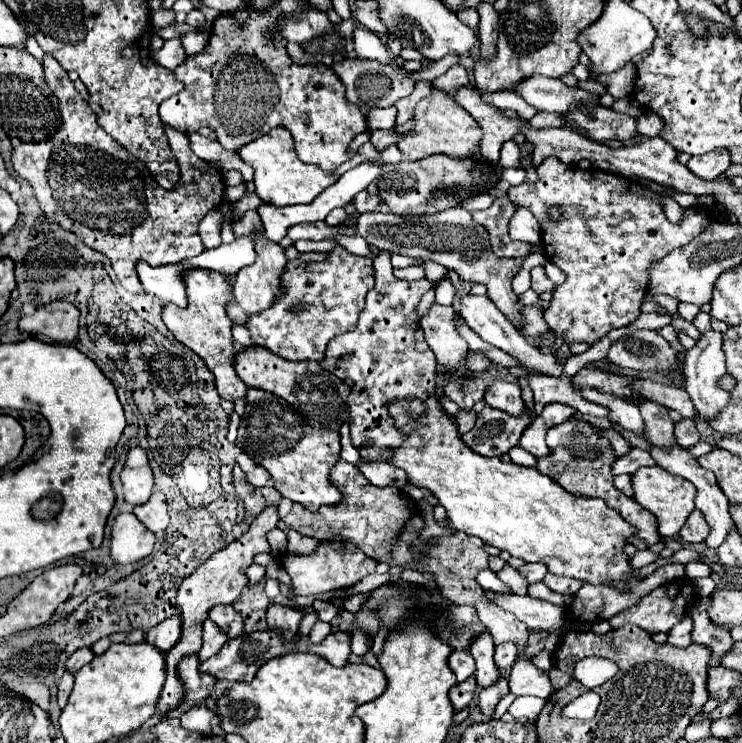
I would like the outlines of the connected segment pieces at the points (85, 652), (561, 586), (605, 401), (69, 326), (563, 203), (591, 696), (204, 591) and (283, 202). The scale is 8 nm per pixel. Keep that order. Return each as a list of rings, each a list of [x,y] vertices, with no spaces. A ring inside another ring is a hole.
[[[80,648],[80,650],[76,650],[76,652],[68,658],[68,662],[66,662],[66,670],[72,672],[72,674],[76,674],[84,664],[92,662],[92,658],[94,658],[94,652],[92,652],[90,648]]]
[[[546,574],[542,582],[558,594],[576,594],[578,588],[582,586],[578,580],[570,580],[570,578],[564,578],[564,576],[552,576],[552,574]]]
[[[576,388],[576,392],[580,392],[590,402],[606,406],[610,410],[610,420],[616,422],[620,428],[640,434],[640,428],[644,424],[640,424],[640,410],[636,404],[624,404],[624,400],[612,400],[612,396],[600,396],[598,392],[584,392],[582,388]]]
[[[56,300],[38,308],[32,316],[20,318],[20,330],[28,334],[44,334],[54,342],[74,342],[78,338],[80,312],[66,300]]]
[[[546,158],[536,168],[536,172],[540,176],[536,184],[524,182],[520,186],[512,186],[508,190],[508,196],[514,202],[514,206],[526,206],[532,210],[542,228],[542,246],[546,258],[567,275],[564,284],[556,288],[544,318],[548,326],[566,344],[584,342],[592,346],[610,330],[624,328],[638,318],[642,298],[646,294],[644,272],[648,272],[648,264],[652,264],[652,260],[660,260],[660,256],[666,256],[668,252],[672,252],[672,248],[680,248],[694,240],[710,225],[712,215],[703,207],[687,208],[682,222],[674,224],[666,218],[664,208],[656,200],[652,190],[642,186],[640,182],[624,176],[612,176],[596,168],[582,170],[576,164],[562,164],[556,158]],[[551,206],[562,210],[562,216],[558,220],[548,218],[547,212]]]
[[[586,692],[578,696],[576,700],[570,702],[563,709],[563,715],[568,718],[578,718],[580,720],[590,720],[596,714],[596,708],[600,704],[600,696],[596,692]]]
[[[266,506],[260,516],[250,524],[250,530],[246,534],[242,534],[238,540],[230,542],[226,548],[214,552],[202,566],[198,566],[190,576],[186,576],[178,588],[178,604],[180,604],[180,610],[182,610],[182,638],[180,642],[166,654],[166,684],[164,684],[164,690],[162,690],[162,696],[158,700],[158,706],[156,706],[156,714],[162,716],[166,714],[168,710],[176,708],[176,704],[180,704],[182,700],[182,686],[180,686],[180,680],[176,676],[176,666],[178,662],[192,654],[192,652],[198,652],[200,650],[200,644],[202,644],[202,624],[204,620],[208,618],[208,610],[214,608],[216,604],[234,604],[242,592],[242,588],[248,584],[248,576],[246,576],[246,568],[254,562],[254,556],[256,554],[270,554],[270,544],[266,540],[266,534],[276,528],[278,524],[278,512],[276,512],[276,506]]]
[[[276,128],[272,130],[268,136],[262,136],[258,140],[254,140],[252,144],[246,144],[244,148],[240,148],[238,156],[254,166],[256,176],[256,194],[274,204],[274,206],[290,206],[290,204],[308,204],[312,202],[322,190],[326,190],[328,186],[332,186],[338,176],[334,172],[326,172],[318,166],[312,164],[304,164],[298,160],[296,152],[294,152],[294,140],[292,134],[286,128]]]

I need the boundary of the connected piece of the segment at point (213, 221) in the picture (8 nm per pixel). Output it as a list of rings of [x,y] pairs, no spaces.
[[[214,208],[202,222],[200,222],[200,238],[206,248],[220,246],[220,224],[222,224],[222,212]]]

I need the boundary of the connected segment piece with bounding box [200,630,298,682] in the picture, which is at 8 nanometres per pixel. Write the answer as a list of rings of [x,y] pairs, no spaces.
[[[268,630],[268,632],[254,632],[254,634],[246,634],[246,636],[238,636],[236,640],[228,640],[224,644],[224,648],[208,658],[206,662],[200,664],[200,672],[210,674],[216,680],[228,680],[228,682],[250,682],[254,678],[254,674],[258,672],[258,668],[262,664],[266,664],[268,660],[282,656],[286,652],[294,652],[298,650],[298,644],[284,644],[282,638],[278,636],[278,632]]]

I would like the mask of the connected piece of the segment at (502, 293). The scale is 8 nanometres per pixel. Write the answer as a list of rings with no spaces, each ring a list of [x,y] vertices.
[[[448,208],[434,214],[422,216],[398,216],[392,212],[364,212],[356,218],[354,230],[362,236],[368,246],[386,250],[390,254],[402,254],[410,258],[424,258],[442,264],[446,270],[454,270],[462,280],[480,282],[488,288],[488,298],[500,312],[508,316],[512,324],[520,322],[520,310],[516,294],[512,292],[512,278],[522,268],[524,258],[498,258],[490,250],[488,232],[476,224],[468,210]]]

